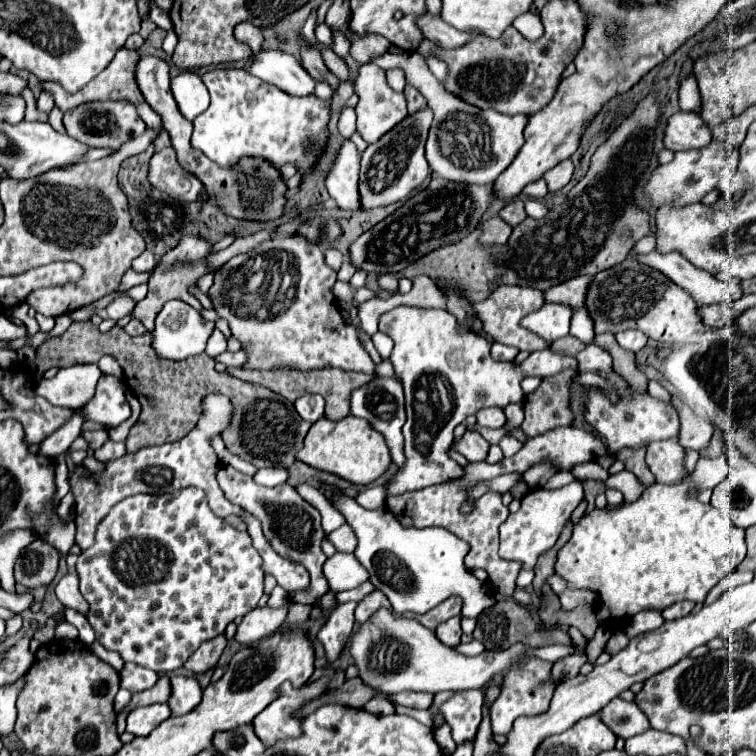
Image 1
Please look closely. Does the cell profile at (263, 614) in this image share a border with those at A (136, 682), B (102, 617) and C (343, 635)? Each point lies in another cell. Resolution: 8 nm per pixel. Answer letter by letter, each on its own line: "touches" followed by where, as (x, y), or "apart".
A: apart
B: touches (249, 611)
C: apart

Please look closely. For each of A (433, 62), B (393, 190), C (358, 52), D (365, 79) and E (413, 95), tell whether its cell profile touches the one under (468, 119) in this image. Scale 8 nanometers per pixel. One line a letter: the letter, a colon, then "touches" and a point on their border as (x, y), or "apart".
A: touches (430, 70)
B: touches (427, 135)
C: touches (379, 55)
D: touches (378, 66)
E: touches (420, 93)

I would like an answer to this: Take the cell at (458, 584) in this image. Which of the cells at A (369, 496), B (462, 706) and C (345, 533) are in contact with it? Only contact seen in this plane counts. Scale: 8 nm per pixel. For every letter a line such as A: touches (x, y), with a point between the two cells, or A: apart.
A: touches (365, 507)
B: apart
C: touches (354, 533)

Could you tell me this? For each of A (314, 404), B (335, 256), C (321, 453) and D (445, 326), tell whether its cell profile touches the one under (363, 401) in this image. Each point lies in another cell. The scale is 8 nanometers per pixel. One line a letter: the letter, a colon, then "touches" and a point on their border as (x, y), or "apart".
A: apart
B: apart
C: touches (376, 431)
D: touches (404, 423)

